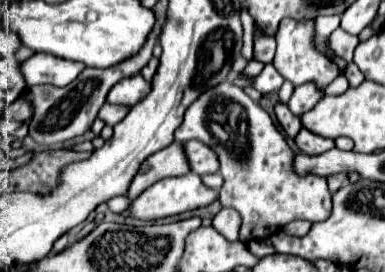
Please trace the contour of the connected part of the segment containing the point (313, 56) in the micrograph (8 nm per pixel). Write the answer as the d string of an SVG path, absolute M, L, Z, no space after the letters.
M283 20L275 38L277 38L277 54L273 64L279 70L279 74L293 86L313 82L319 90L325 90L327 84L339 74L339 68L323 54L319 54L313 46L313 20L307 20L305 24L297 24L297 20Z

